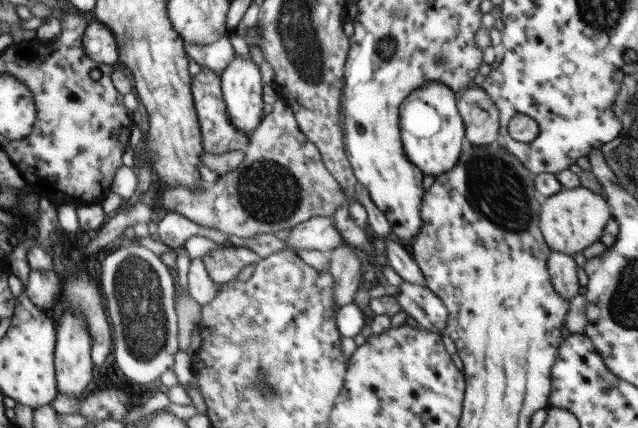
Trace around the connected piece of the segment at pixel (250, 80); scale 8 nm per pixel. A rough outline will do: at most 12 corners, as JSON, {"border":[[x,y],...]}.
{"border":[[236,55],[220,79],[228,119],[250,137],[264,119],[253,59]]}

